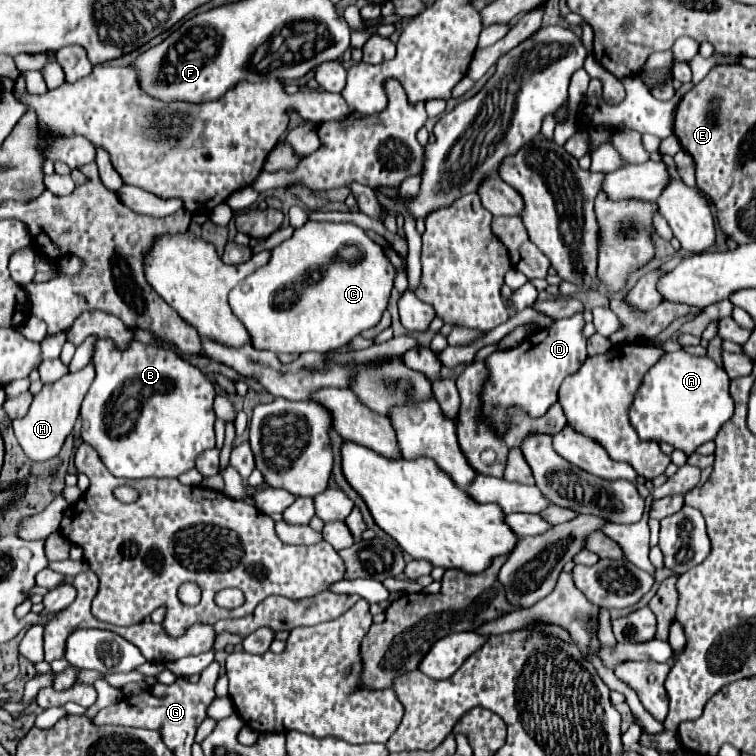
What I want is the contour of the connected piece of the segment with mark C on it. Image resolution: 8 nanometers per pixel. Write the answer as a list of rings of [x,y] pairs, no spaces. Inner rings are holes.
[[[312,222],[272,248],[272,258],[252,276],[244,278],[228,296],[232,312],[252,336],[252,346],[272,352],[328,352],[342,348],[362,330],[376,326],[388,306],[396,268],[382,246],[372,242],[366,232],[352,222]]]

